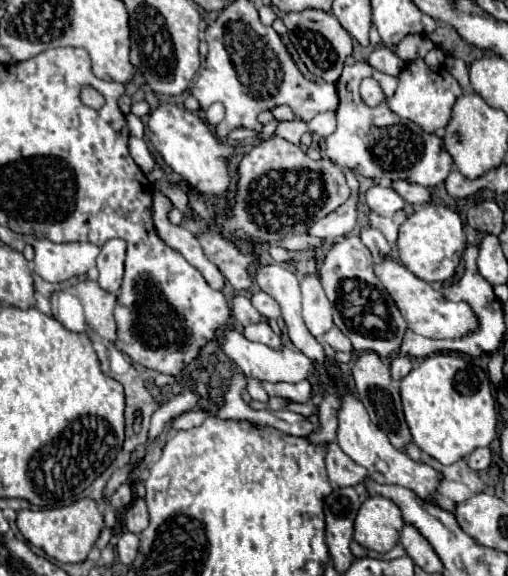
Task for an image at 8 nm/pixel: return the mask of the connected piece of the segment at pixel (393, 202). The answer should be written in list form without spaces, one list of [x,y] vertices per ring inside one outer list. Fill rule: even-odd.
[[[370,187],[366,191],[366,203],[368,207],[378,213],[378,215],[394,215],[398,209],[404,207],[404,199],[400,199],[400,195],[396,191],[392,191],[390,187]]]

